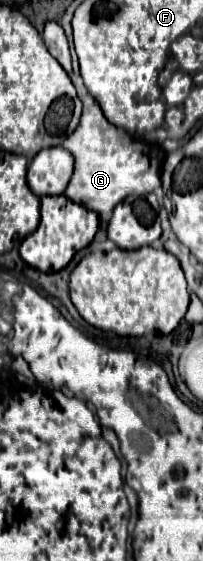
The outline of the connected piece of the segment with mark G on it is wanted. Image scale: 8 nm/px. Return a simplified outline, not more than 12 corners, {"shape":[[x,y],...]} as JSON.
{"shape":[[82,110],[66,196],[102,222],[160,182],[164,148]]}

